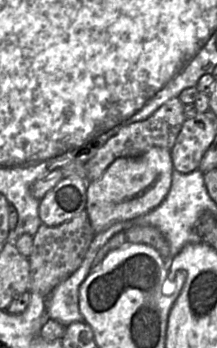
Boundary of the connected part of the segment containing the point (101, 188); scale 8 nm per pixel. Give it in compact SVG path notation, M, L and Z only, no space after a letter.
M153 147L136 157L116 159L99 179L87 182L85 212L94 231L100 233L115 223L137 218L157 208L170 191L173 172L170 150L162 147Z

